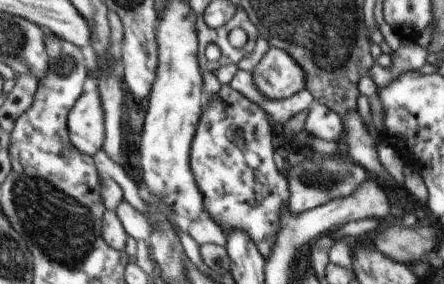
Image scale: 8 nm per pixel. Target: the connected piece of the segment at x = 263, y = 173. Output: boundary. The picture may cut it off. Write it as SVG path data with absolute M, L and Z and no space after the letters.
M223 84L208 101L190 156L194 177L204 197L205 211L211 219L219 219L215 223L222 227L225 235L233 230L249 235L265 260L272 254L279 230L282 228L282 212L290 201L288 179L285 174L279 172L273 160L276 150L271 144L272 125L267 113L258 103L249 100L229 84Z

